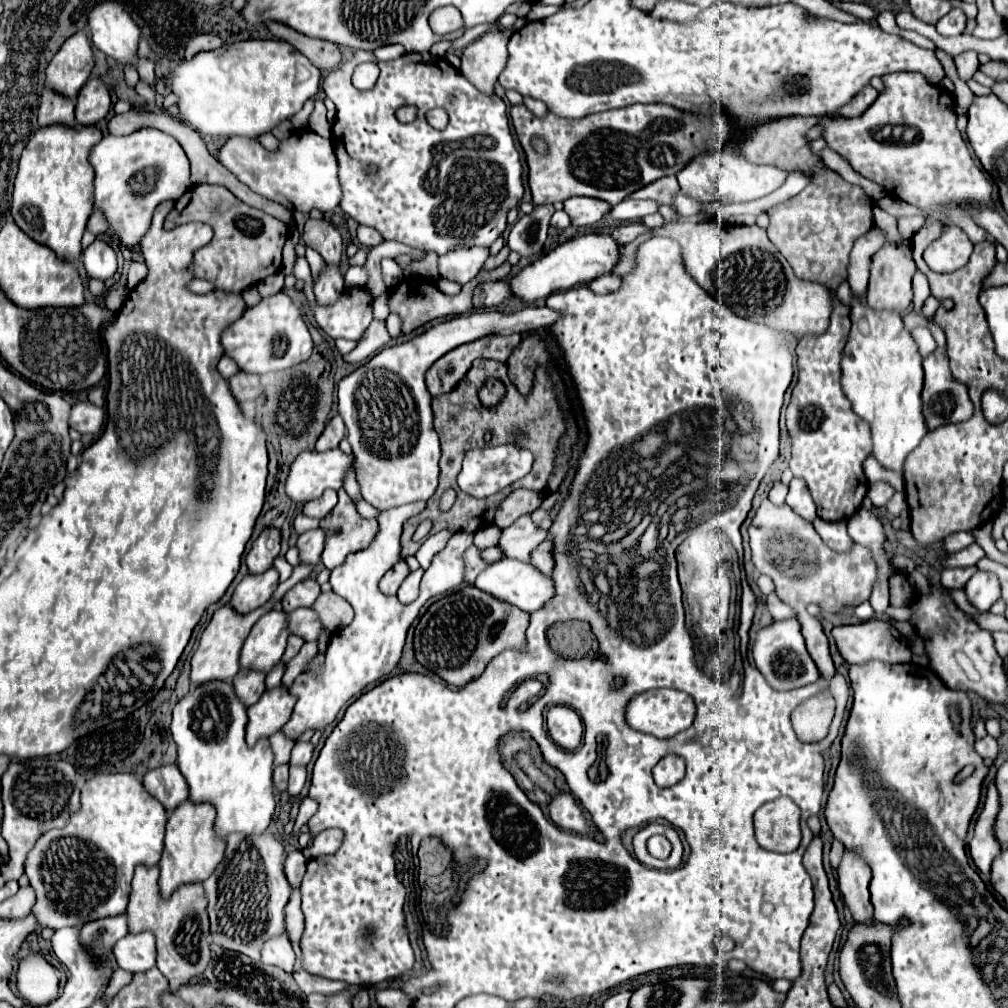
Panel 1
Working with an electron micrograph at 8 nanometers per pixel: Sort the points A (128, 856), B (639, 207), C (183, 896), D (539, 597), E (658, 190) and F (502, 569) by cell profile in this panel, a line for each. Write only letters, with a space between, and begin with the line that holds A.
A
B
C
D F
E

